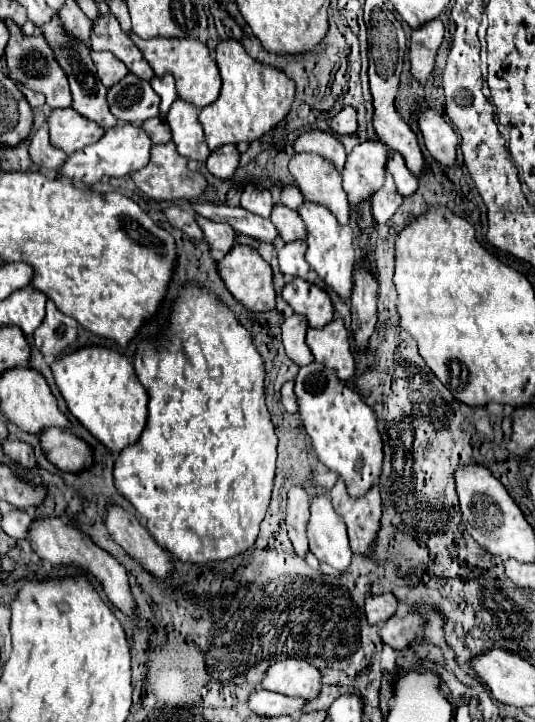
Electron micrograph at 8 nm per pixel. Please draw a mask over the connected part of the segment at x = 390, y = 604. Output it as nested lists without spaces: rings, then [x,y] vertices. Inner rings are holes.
[[[381,593],[365,601],[365,615],[371,625],[387,621],[395,613],[395,609],[397,609],[397,599],[393,593]]]

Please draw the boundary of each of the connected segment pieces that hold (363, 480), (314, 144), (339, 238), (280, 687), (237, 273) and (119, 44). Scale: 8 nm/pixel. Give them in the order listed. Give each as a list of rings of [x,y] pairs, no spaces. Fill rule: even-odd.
[[[315,361],[299,367],[299,373],[295,377],[295,395],[297,395],[297,405],[299,405],[303,429],[311,437],[313,447],[319,455],[319,461],[343,477],[351,497],[361,497],[363,493],[367,493],[369,487],[373,487],[379,481],[381,465],[383,465],[383,443],[381,443],[381,435],[377,429],[375,411],[361,399],[361,395],[357,391],[349,389],[337,377],[335,369],[325,369],[323,365],[317,365]]]
[[[307,131],[307,133],[299,135],[299,137],[293,141],[293,149],[295,149],[297,153],[301,153],[301,151],[317,153],[317,155],[329,159],[339,171],[343,169],[345,157],[347,157],[341,141],[339,141],[335,135],[327,133],[327,131]]]
[[[303,201],[297,209],[301,215],[305,229],[307,229],[307,253],[305,261],[317,271],[317,275],[337,291],[339,297],[349,299],[351,287],[353,287],[353,267],[357,259],[357,249],[353,245],[353,227],[351,225],[339,225],[339,221],[333,217],[325,205],[317,205],[313,201]]]
[[[287,657],[275,662],[265,673],[263,689],[275,691],[287,697],[299,697],[313,701],[321,691],[321,673],[305,659]]]
[[[235,245],[223,261],[219,261],[219,273],[227,285],[227,289],[233,293],[237,301],[241,301],[247,309],[251,311],[273,311],[277,293],[273,289],[273,273],[271,265],[261,259],[257,249],[247,247],[247,245]]]
[[[111,13],[97,15],[97,19],[93,21],[91,49],[93,51],[111,51],[139,79],[151,81],[151,77],[153,77],[153,69],[143,59],[143,55],[135,47],[135,43],[129,41],[129,35],[119,27],[119,21]]]

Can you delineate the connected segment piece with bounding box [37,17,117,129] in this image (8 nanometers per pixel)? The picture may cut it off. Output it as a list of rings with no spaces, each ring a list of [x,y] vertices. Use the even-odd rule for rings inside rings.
[[[55,17],[53,21],[49,21],[49,25],[37,27],[37,33],[45,35],[45,41],[49,41],[49,47],[53,49],[53,57],[57,57],[57,63],[61,65],[61,69],[69,77],[69,85],[71,85],[71,93],[73,93],[73,109],[77,113],[81,113],[83,117],[99,123],[103,129],[115,127],[117,119],[109,111],[107,89],[99,81],[97,73],[95,73],[95,65],[91,61],[91,49],[89,49],[89,45],[85,41],[77,41],[75,37],[69,37],[69,33],[65,33],[65,27],[61,25],[59,17]]]

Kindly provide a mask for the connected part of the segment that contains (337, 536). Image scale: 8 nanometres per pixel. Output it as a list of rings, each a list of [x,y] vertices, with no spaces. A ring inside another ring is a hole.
[[[317,493],[311,497],[311,517],[307,521],[309,551],[323,563],[345,571],[351,563],[351,547],[345,523],[335,513],[329,495]]]

